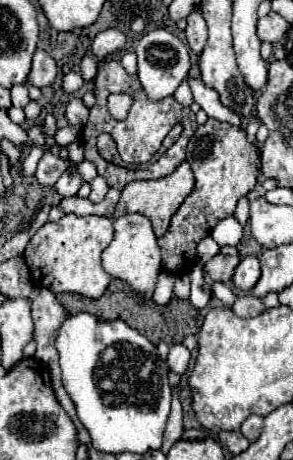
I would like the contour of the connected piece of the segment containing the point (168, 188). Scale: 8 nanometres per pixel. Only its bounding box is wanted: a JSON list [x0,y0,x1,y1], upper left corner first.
[114,161,194,237]

